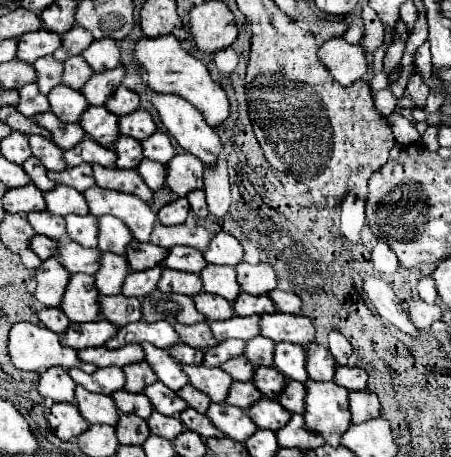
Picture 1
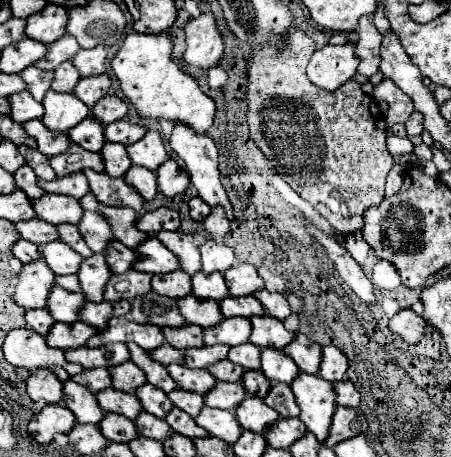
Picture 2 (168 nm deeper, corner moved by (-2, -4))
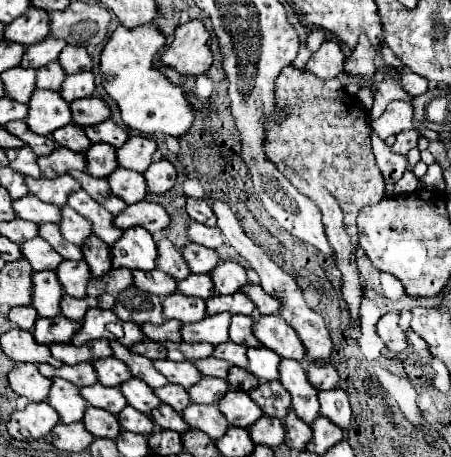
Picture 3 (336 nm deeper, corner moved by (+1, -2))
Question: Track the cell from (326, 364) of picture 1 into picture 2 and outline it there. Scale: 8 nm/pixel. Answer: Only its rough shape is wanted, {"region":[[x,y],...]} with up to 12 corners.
{"region":[[296,334],[284,352],[306,374],[318,374],[322,346]]}

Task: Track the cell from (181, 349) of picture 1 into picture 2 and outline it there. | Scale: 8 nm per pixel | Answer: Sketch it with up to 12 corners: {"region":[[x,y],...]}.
{"region":[[170,344],[152,350],[156,362],[184,364],[184,354]]}

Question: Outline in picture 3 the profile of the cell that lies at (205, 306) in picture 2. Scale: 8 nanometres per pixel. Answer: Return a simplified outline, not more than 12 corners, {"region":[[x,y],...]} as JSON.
{"region":[[181,292],[163,298],[163,316],[183,324],[205,318],[205,302]]}

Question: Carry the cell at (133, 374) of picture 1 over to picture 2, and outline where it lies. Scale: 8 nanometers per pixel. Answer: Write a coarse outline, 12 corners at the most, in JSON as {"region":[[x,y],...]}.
{"region":[[132,362],[110,368],[112,388],[136,392],[146,384],[144,370]]}

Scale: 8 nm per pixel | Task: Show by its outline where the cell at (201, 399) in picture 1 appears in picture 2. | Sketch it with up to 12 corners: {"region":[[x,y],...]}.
{"region":[[172,390],[168,398],[192,418],[200,414],[204,398],[200,394]]}

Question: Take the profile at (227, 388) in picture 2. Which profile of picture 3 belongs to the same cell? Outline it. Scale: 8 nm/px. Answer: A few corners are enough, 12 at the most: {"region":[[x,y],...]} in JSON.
{"region":[[203,376],[187,392],[195,404],[217,404],[229,384]]}

